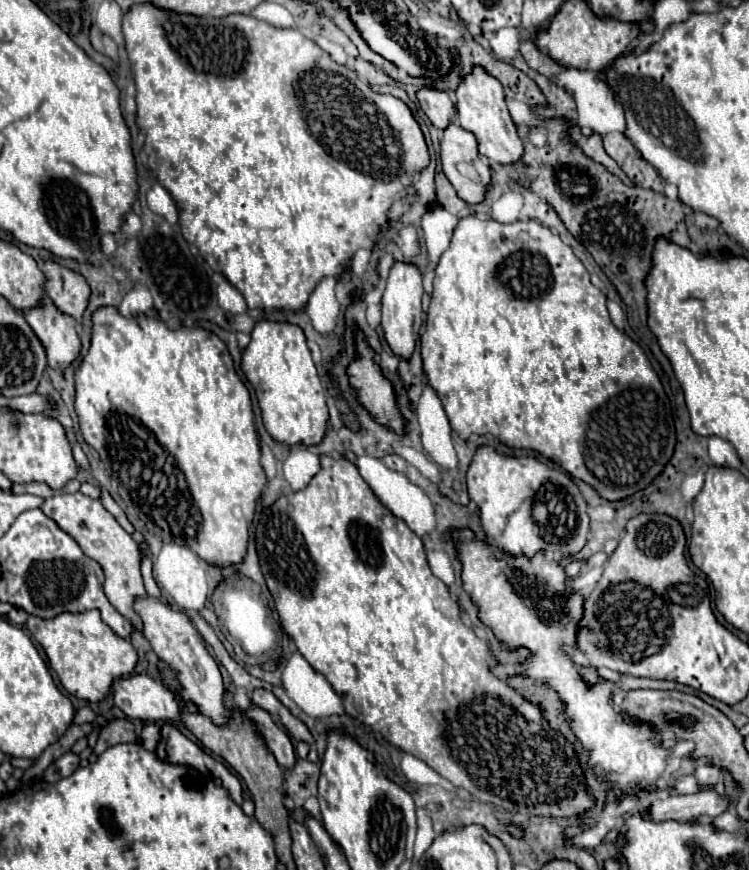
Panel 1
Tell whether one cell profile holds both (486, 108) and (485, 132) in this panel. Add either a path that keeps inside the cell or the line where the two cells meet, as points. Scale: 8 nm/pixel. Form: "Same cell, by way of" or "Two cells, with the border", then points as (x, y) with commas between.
Same cell, by way of (483, 121)

